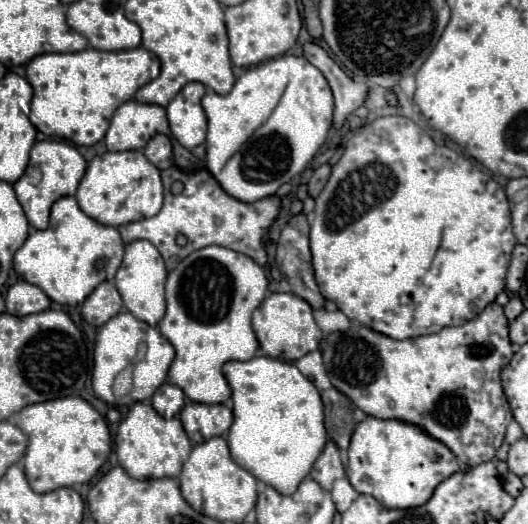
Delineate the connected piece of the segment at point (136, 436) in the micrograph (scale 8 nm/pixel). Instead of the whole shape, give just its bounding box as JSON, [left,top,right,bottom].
[115,402,191,480]

